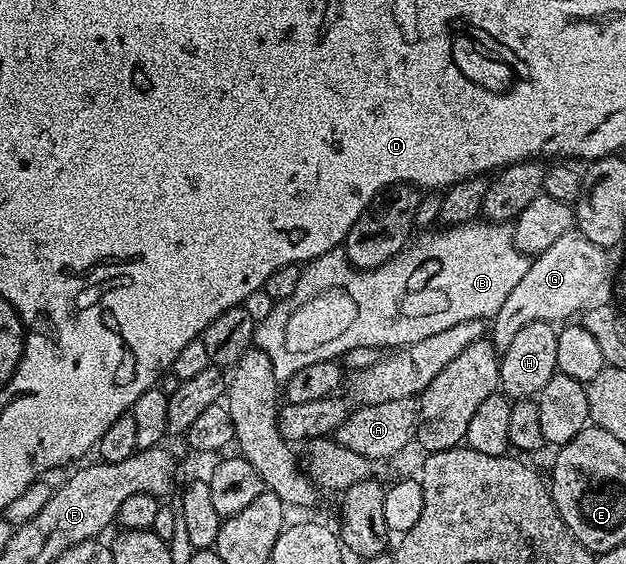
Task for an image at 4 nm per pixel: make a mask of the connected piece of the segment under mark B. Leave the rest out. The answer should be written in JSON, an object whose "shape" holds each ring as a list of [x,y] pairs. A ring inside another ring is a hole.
{"shape":[[[476,218],[468,221],[467,224],[443,226],[438,230],[424,231],[422,234],[419,234],[419,237],[417,236],[410,241],[409,246],[405,247],[402,252],[397,253],[391,260],[373,269],[361,270],[355,268],[354,265],[348,263],[347,256],[343,250],[326,252],[315,260],[307,261],[305,267],[299,273],[299,281],[293,290],[293,294],[289,294],[289,298],[272,303],[270,305],[271,309],[267,312],[267,317],[264,320],[260,319],[255,325],[254,343],[267,352],[279,382],[286,382],[290,376],[297,374],[297,370],[301,370],[301,366],[309,366],[309,362],[313,362],[317,358],[342,358],[346,351],[352,350],[352,348],[357,346],[394,350],[405,344],[421,342],[421,338],[430,338],[431,335],[438,334],[441,330],[449,330],[449,326],[457,326],[457,322],[469,322],[470,320],[490,321],[491,317],[497,314],[497,310],[501,310],[501,305],[505,302],[505,298],[509,298],[509,293],[513,291],[513,286],[517,286],[517,282],[521,282],[521,278],[525,278],[525,270],[529,260],[526,255],[519,252],[514,244],[514,234],[510,223],[496,224],[494,222],[484,222],[482,219]]]}

